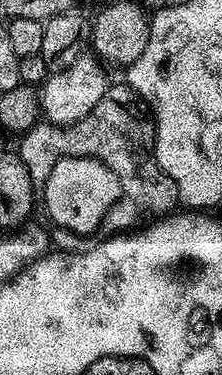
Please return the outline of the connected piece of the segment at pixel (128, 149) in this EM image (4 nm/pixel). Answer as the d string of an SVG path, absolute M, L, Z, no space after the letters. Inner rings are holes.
M112 86L105 91L98 106L94 106L94 110L90 110L90 114L86 114L86 118L82 118L77 124L53 126L47 122L37 123L23 134L18 154L26 170L51 172L53 166L61 160L62 154L68 154L64 152L84 152L84 156L88 158L95 152L100 152L100 156L104 156L104 160L108 160L108 164L116 168L120 192L127 195L121 209L112 207L108 211L106 228L112 234L127 234L153 218L163 218L175 213L180 204L174 178L162 171L152 153L154 128L148 121L149 116L139 94L127 86Z

